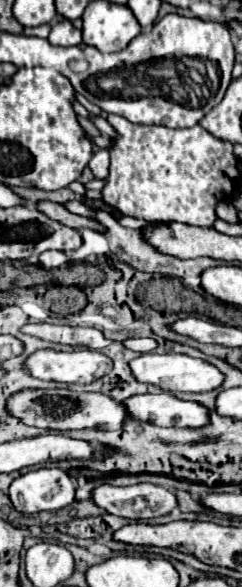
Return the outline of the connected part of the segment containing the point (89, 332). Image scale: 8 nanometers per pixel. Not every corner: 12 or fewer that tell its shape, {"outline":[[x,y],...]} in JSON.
{"outline":[[48,323],[24,325],[22,333],[44,341],[104,349],[110,341],[94,327]]}

